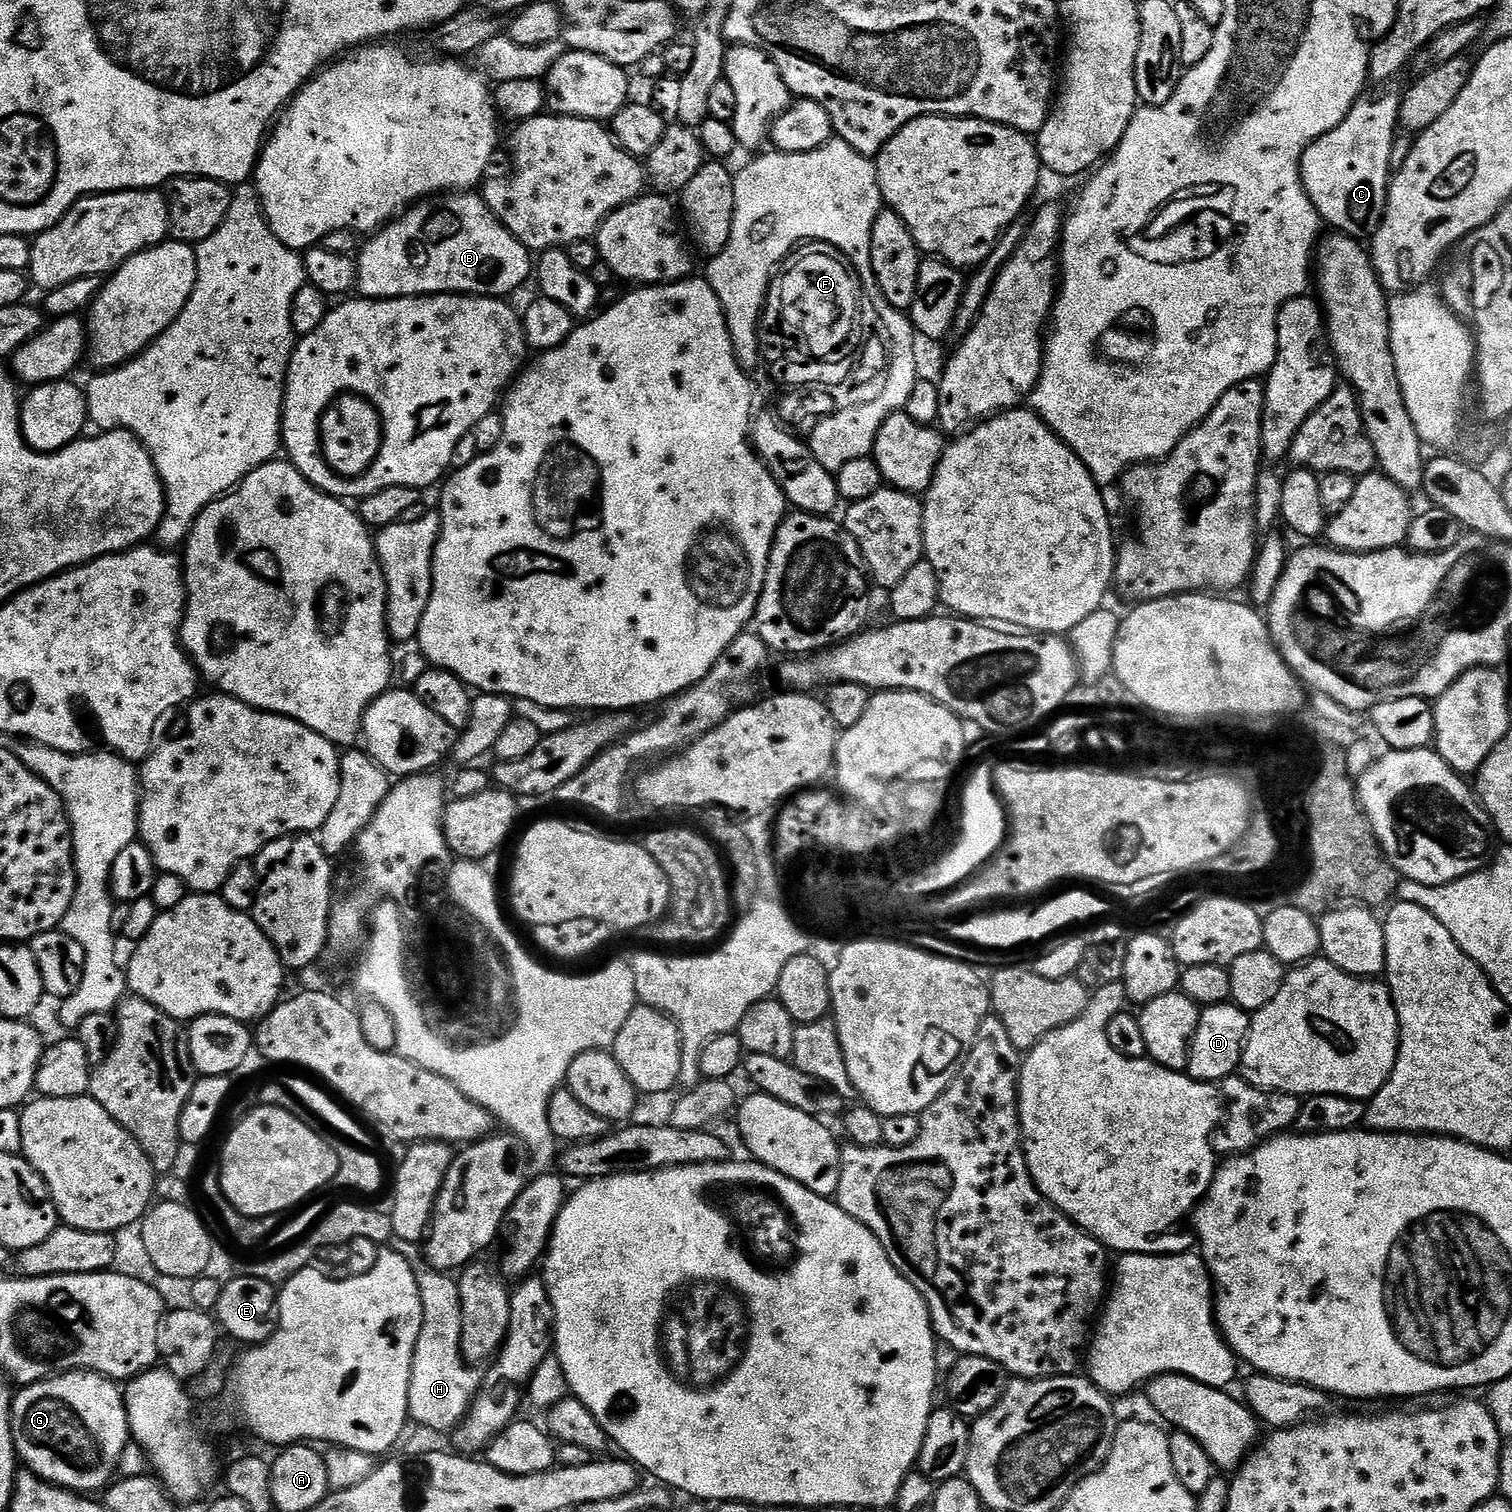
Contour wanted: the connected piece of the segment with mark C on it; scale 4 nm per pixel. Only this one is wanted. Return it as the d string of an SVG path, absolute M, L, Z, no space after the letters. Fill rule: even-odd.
M1361 95L1337 128L1315 140L1300 163L1304 189L1321 221L1337 233L1357 238L1375 236L1384 217L1392 172L1390 150L1400 122L1399 95L1368 95Z

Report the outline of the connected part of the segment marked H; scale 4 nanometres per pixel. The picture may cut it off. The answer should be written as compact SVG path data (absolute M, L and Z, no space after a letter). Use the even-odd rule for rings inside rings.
M427 1266L417 1271L416 1281L424 1307L424 1321L414 1346L414 1362L410 1370L409 1419L414 1424L448 1434L460 1424L476 1399L482 1376L460 1353L462 1306L459 1283L449 1273L437 1272Z

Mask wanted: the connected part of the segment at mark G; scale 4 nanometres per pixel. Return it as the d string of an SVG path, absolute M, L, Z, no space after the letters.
M66 1372L47 1380L40 1380L36 1384L29 1384L21 1387L15 1393L12 1402L12 1437L16 1443L16 1455L22 1461L23 1467L27 1471L33 1472L35 1476L41 1476L47 1484L57 1484L59 1488L69 1489L77 1494L97 1494L103 1493L108 1485L113 1483L118 1472L118 1465L124 1449L130 1443L130 1433L128 1430L128 1415L124 1405L124 1394L121 1385L117 1381L110 1380L98 1372Z

